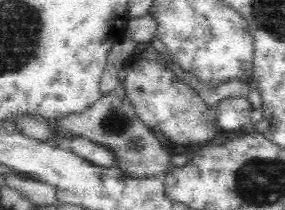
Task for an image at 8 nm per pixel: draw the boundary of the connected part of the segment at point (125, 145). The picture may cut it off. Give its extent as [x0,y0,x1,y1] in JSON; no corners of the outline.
[57,68,175,180]

